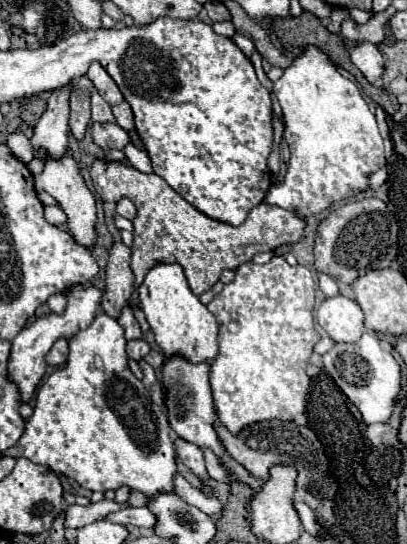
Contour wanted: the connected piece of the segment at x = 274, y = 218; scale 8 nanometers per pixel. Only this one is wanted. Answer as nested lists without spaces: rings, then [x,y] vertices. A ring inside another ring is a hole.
[[[97,159],[91,167],[91,179],[95,191],[103,201],[119,201],[121,197],[129,197],[137,207],[137,217],[133,219],[133,244],[131,246],[130,266],[135,273],[135,289],[141,285],[145,273],[157,263],[179,263],[185,269],[189,287],[195,295],[211,289],[223,269],[237,269],[241,263],[251,261],[255,253],[273,251],[279,245],[293,245],[305,237],[305,219],[269,205],[259,203],[253,207],[239,227],[231,227],[229,223],[219,223],[203,215],[191,203],[187,203],[173,187],[169,187],[155,173],[141,173],[131,165],[121,161],[105,163]]]

